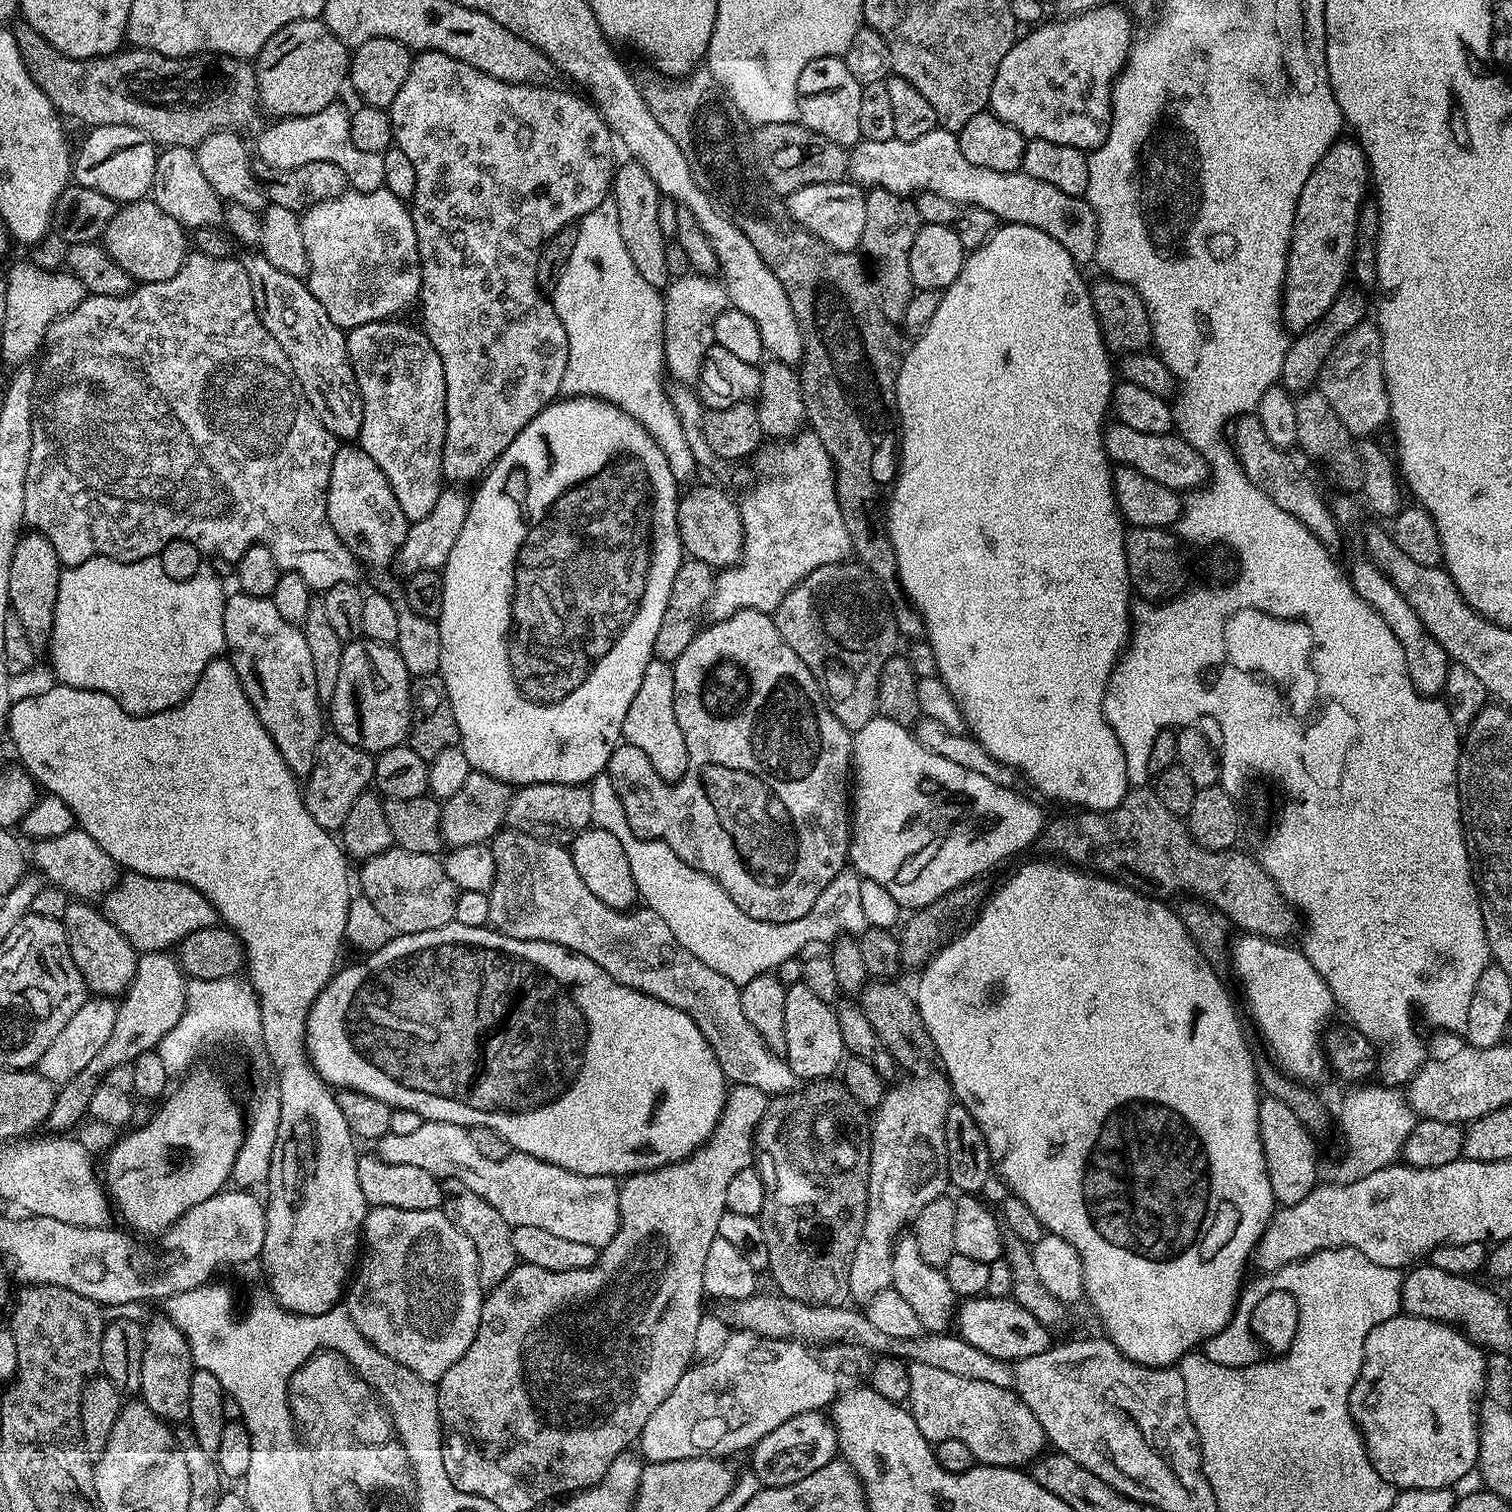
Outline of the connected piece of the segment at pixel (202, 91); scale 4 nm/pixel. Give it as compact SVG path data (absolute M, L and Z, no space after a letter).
M23 18L17 19L11 25L11 29L14 34L14 42L18 42L18 50L22 54L22 62L26 66L30 78L34 78L34 82L38 82L38 86L46 94L46 98L50 98L50 102L56 107L57 112L65 117L73 116L74 119L81 120L82 123L88 124L87 126L92 128L134 126L147 134L150 139L155 140L157 145L195 149L196 145L201 144L210 134L221 130L244 130L247 124L252 124L256 120L260 92L256 88L256 69L247 60L239 60L233 56L221 56L218 52L201 52L199 56L163 56L162 53L152 52L149 48L137 48L135 46L129 47L127 49L129 52L121 50L103 58L77 58L64 56L54 46L50 46L50 42L46 42L46 38L42 38L42 34L38 34L38 30L34 30L34 26L30 26Z

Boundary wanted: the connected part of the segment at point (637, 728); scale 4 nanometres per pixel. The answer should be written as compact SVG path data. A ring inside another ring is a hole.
M653 658L646 670L642 670L642 686L638 686L638 694L634 694L630 710L626 710L624 723L628 727L622 733L623 739L638 746L638 750L650 758L654 770L663 780L682 779L688 769L688 751L682 726L678 726L678 718L674 718L674 670L669 661Z

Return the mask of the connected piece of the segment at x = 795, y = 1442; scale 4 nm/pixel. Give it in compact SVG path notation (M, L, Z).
M823 1411L794 1414L794 1418L782 1422L782 1426L770 1430L766 1438L759 1440L756 1447L751 1449L751 1456L750 1471L760 1479L763 1487L790 1486L837 1459L836 1428Z

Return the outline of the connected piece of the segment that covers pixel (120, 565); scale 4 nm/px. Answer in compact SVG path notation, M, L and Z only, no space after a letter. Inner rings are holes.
M95 556L81 564L65 567L60 574L58 582L58 598L54 606L54 622L52 623L52 639L50 641L50 653L52 652L52 668L56 671L56 680L61 684L69 684L71 688L85 688L95 692L105 692L122 706L132 716L149 716L155 712L161 712L172 708L175 704L183 702L194 690L194 686L200 680L201 674L211 660L217 659L225 651L224 643L224 602L226 591L224 584L208 569L201 567L190 578L175 580L162 570L162 562L154 556L147 556L134 562L122 562L111 560L109 556Z

